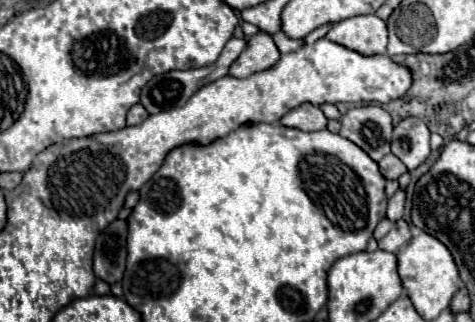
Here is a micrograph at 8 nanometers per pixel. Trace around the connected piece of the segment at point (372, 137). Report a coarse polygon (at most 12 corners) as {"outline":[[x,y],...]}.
{"outline":[[377,105],[355,107],[341,135],[373,161],[389,153],[391,115]]}

